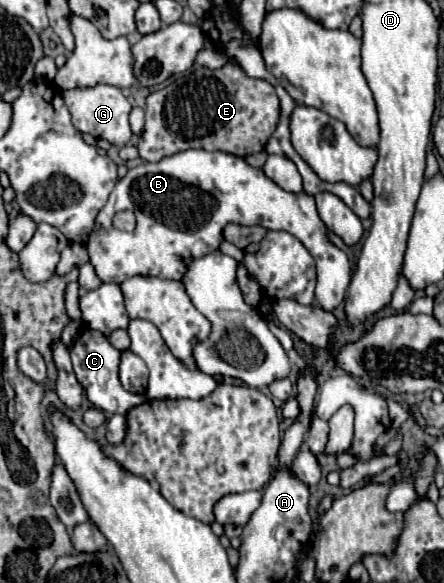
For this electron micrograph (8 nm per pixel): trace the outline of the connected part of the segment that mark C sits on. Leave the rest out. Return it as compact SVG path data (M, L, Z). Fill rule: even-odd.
M84 327L80 339L70 347L70 357L72 357L72 365L74 365L74 373L80 381L80 385L84 387L90 403L106 413L120 413L126 415L132 407L140 405L146 401L144 395L132 395L130 391L126 391L118 379L118 365L120 365L120 351L114 349L106 335L102 335L100 331L88 329Z

